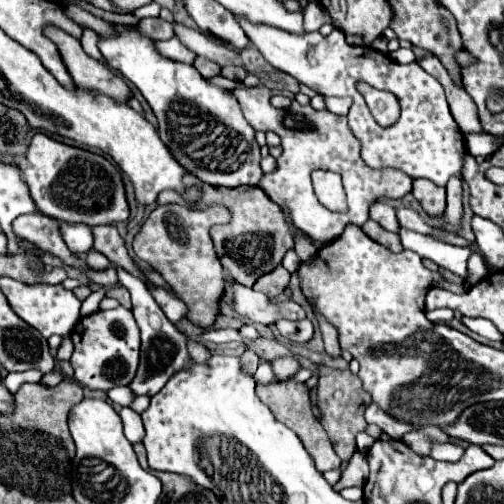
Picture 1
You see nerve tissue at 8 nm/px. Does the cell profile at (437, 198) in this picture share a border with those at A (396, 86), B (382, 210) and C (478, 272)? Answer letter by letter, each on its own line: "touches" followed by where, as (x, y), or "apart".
A: touches (430, 180)
B: apart
C: apart

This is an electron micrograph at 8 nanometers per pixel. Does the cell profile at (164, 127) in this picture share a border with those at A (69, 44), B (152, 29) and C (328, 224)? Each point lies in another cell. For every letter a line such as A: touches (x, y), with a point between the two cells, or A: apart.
A: touches (114, 70)
B: touches (144, 34)
C: touches (242, 111)

